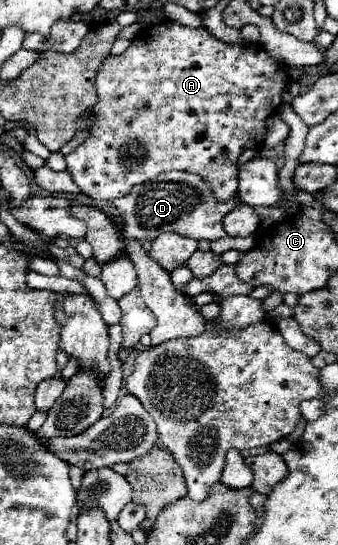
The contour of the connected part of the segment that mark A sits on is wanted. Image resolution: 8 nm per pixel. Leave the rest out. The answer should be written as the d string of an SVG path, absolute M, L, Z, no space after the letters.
M167 21L167 23L161 23L157 27L151 27L147 31L141 31L133 41L131 45L127 47L125 53L121 55L109 55L99 73L97 73L97 95L99 95L99 103L95 107L91 107L89 115L93 117L91 119L91 127L87 127L89 135L87 139L75 147L69 155L67 155L67 171L71 173L73 181L79 185L81 193L91 197L91 199L103 199L103 201L111 201L115 197L123 197L127 195L127 189L131 189L133 185L141 185L145 181L151 181L155 175L163 173L163 171L189 171L189 173L197 173L201 175L213 189L215 197L221 199L221 201L227 201L231 195L235 195L237 191L237 159L241 157L241 153L245 149L259 149L263 139L265 139L265 119L269 115L273 115L279 105L281 105L281 91L287 87L287 73L285 73L285 67L281 63L277 63L275 59L271 59L267 55L267 51L263 51L263 47L259 45L229 45L229 43L223 43L219 39L215 39L209 31L205 29L191 29L191 27L183 27L175 21Z

